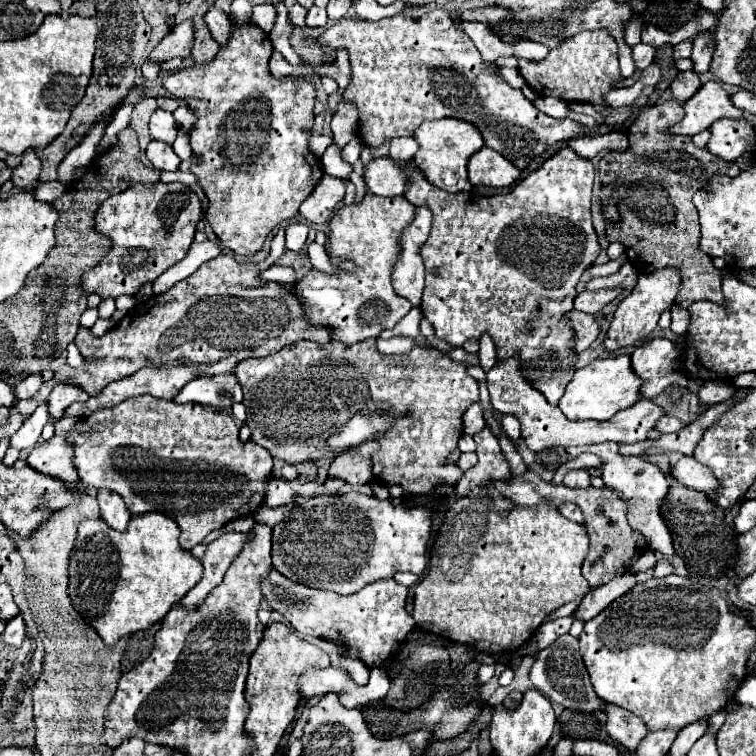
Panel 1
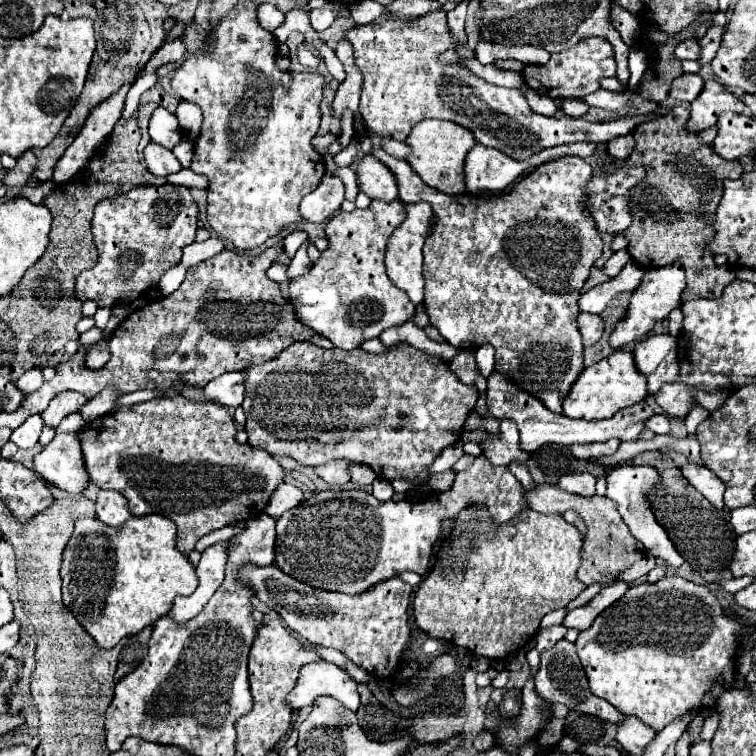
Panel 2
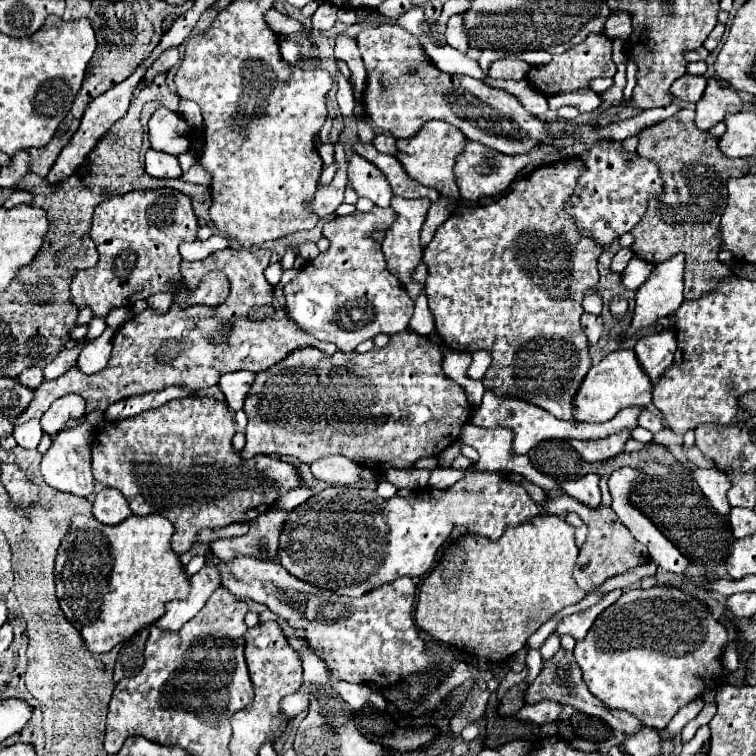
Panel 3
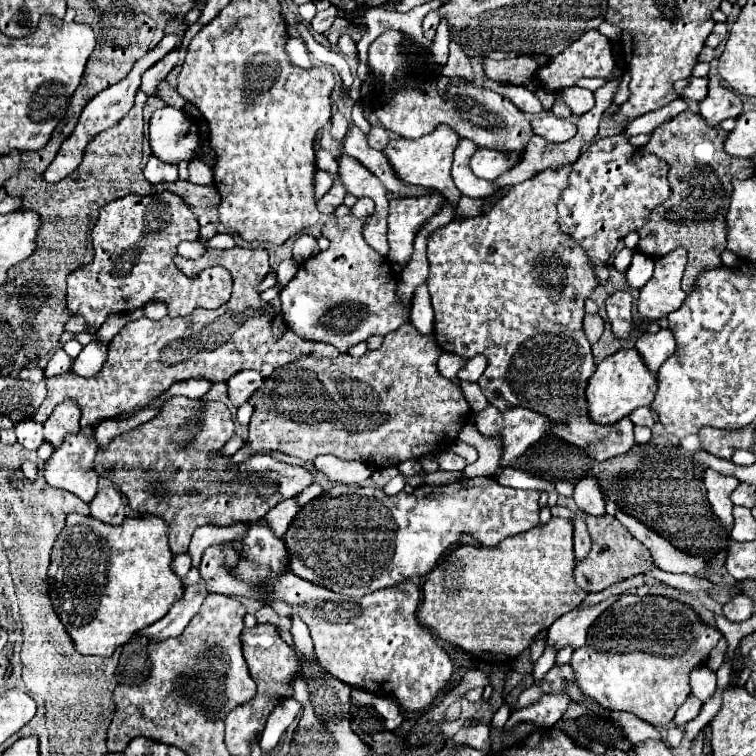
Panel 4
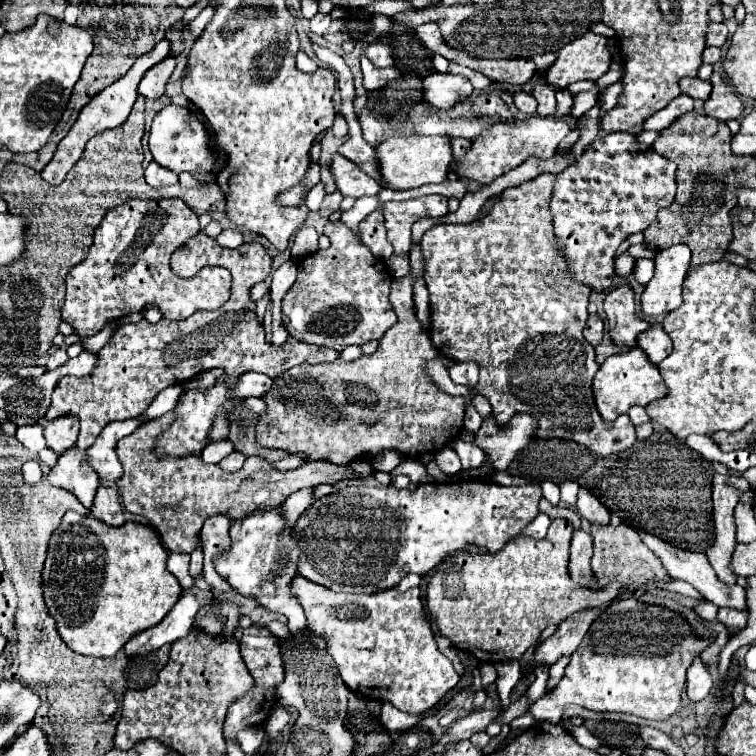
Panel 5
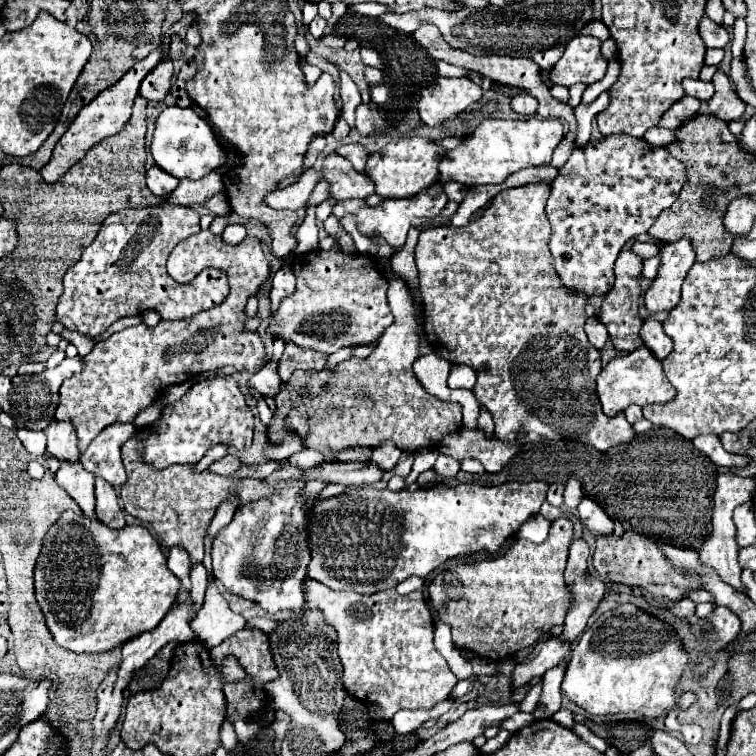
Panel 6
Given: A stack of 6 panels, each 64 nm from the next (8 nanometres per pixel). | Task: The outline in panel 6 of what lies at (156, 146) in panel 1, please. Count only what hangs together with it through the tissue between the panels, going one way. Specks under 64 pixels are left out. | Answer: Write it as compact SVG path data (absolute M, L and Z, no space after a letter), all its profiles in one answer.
M156 164L146 172L146 182L148 182L148 188L154 192L154 194L166 194L170 190L174 190L178 186L178 178L176 176L170 176L168 172L162 172L162 168L158 168Z

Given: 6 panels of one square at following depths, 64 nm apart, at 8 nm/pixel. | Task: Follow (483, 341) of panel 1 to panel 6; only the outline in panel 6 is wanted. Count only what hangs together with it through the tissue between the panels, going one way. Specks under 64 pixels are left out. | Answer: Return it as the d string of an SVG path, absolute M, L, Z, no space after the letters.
M452 366L452 370L450 370L450 388L474 388L474 384L476 384L476 372L474 372L474 368L470 368L470 366Z

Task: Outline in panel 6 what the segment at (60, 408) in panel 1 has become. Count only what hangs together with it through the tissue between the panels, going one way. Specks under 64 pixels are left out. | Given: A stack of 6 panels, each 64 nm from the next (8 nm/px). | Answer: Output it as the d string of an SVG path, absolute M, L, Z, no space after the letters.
M54 422L44 430L48 438L46 452L60 460L78 460L80 452L76 446L76 432L70 422Z

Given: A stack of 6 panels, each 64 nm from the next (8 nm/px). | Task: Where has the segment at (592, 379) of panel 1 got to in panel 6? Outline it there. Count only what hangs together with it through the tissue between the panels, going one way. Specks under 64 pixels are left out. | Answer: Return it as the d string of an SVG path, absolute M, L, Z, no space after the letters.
M640 346L630 354L620 354L612 358L596 378L596 392L606 416L616 416L618 412L624 412L630 404L646 406L654 402L668 402L676 396L676 390L670 386L662 372L660 360L656 360L650 350L646 350L646 346Z

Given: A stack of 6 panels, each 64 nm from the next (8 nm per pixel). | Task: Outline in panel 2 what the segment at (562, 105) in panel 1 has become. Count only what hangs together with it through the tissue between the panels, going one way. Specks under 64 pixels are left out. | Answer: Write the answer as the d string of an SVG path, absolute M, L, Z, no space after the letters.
M522 86L522 92L524 92L524 96L526 96L526 100L534 112L544 114L544 116L558 116L560 114L560 106L556 100L552 100L548 96L540 96L538 92L524 88L524 86Z

